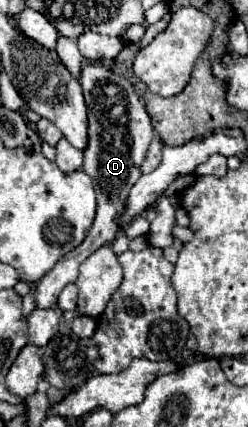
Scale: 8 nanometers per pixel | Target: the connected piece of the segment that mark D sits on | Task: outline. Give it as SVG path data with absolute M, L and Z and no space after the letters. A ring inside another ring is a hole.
M86 63L80 75L80 85L86 97L86 107L88 107L88 147L84 151L84 165L82 169L90 175L92 183L94 183L94 191L98 197L98 211L96 211L96 219L94 225L88 233L88 237L70 253L66 253L56 265L54 269L38 281L32 297L36 301L38 309L48 309L54 307L58 301L60 291L68 285L74 283L78 277L78 267L82 265L82 261L92 255L98 247L108 245L116 239L118 233L118 225L116 225L116 215L124 209L126 205L126 197L130 187L138 181L140 173L140 163L146 157L148 145L154 137L154 127L150 123L150 117L146 113L146 107L142 105L140 97L136 95L134 85L116 75L114 71L110 71L104 65L98 63Z

